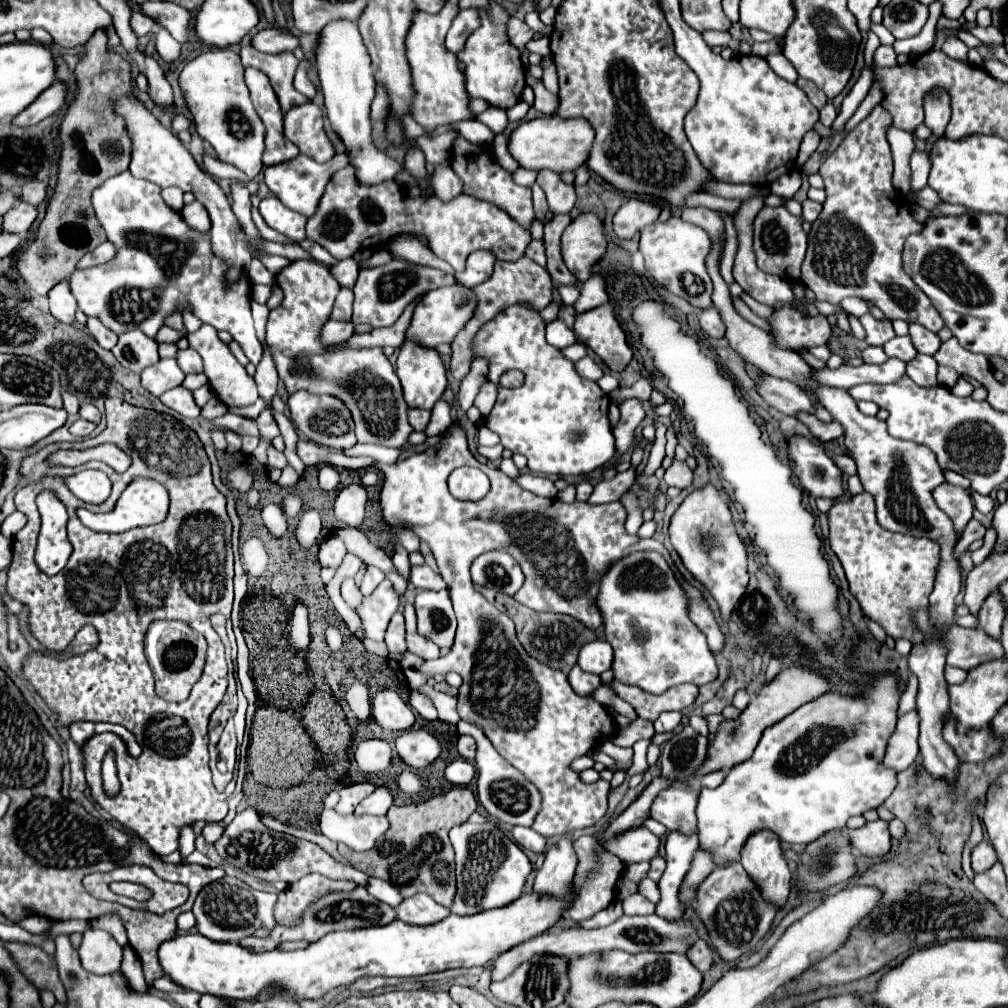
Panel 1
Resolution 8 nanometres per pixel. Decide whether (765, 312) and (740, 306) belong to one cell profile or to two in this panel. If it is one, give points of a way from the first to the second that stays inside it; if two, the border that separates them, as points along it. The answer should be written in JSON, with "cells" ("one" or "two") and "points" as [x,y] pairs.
{"cells":"two","points":[[740,297],[756,315],[764,319],[767,319]]}

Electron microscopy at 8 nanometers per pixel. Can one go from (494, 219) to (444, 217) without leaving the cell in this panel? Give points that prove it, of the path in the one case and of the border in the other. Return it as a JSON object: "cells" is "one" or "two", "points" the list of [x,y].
{"cells":"one","points":[[469,210]]}

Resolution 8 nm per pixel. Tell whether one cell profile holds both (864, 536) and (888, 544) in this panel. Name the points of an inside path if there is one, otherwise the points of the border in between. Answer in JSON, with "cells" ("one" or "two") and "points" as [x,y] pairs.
{"cells":"one","points":[[876,540]]}

